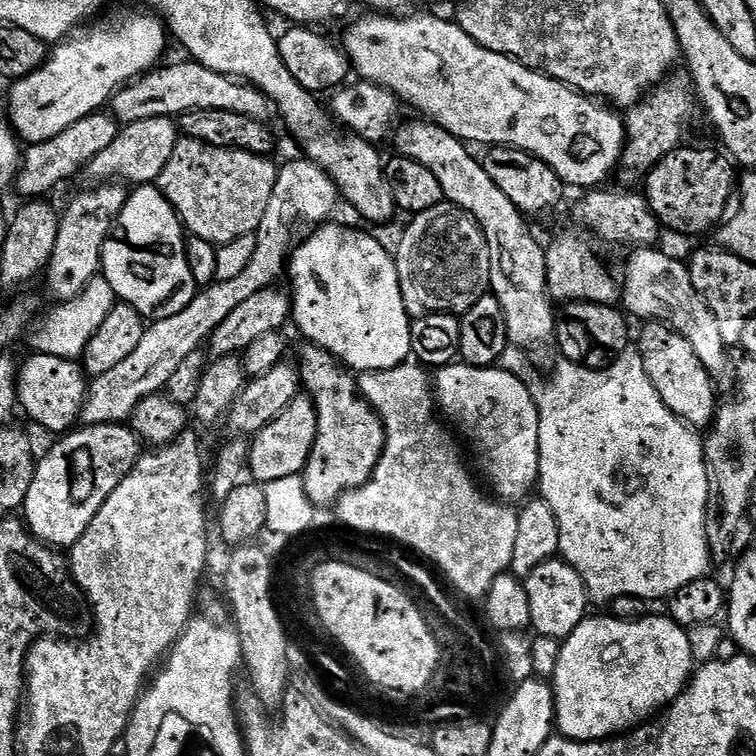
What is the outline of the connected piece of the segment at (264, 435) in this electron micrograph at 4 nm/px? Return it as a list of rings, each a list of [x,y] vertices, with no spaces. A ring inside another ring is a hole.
[[[297,395],[295,400],[289,402],[282,414],[278,414],[262,431],[255,433],[247,462],[251,479],[268,485],[276,479],[300,476],[304,467],[308,465],[315,437],[316,405],[307,395]]]

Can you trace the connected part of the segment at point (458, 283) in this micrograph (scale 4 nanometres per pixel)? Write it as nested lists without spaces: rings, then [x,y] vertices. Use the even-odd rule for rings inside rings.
[[[435,208],[417,213],[394,250],[399,289],[412,318],[429,312],[461,316],[491,289],[492,255],[480,224],[468,211],[441,210]]]

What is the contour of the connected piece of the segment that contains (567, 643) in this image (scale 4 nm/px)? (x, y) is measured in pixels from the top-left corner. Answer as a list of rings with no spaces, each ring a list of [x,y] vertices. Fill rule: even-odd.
[[[611,614],[589,615],[560,644],[560,656],[550,677],[554,701],[554,724],[569,740],[595,742],[627,733],[655,717],[672,703],[694,672],[688,633],[667,615],[649,615],[641,620],[618,620]]]

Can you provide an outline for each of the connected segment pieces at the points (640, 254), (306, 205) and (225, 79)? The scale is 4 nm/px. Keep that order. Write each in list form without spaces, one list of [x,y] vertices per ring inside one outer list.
[[[649,246],[635,249],[631,253],[633,256],[629,258],[628,265],[624,268],[624,276],[622,275],[623,307],[629,313],[632,311],[636,316],[648,316],[644,318],[651,318],[656,322],[666,322],[672,331],[682,338],[686,338],[686,342],[690,342],[690,346],[694,346],[694,354],[698,354],[698,358],[708,367],[709,372],[719,374],[727,366],[728,356],[724,353],[726,345],[722,333],[718,330],[718,322],[714,318],[710,306],[706,306],[706,302],[698,294],[698,290],[694,290],[694,282],[690,282],[687,263],[683,259],[675,260],[674,257],[667,256],[658,249],[659,247]]]
[[[299,159],[290,161],[285,168],[281,167],[277,171],[266,214],[262,214],[262,222],[254,233],[256,246],[250,262],[246,262],[246,266],[239,269],[238,274],[229,275],[232,276],[229,280],[221,279],[209,288],[197,291],[186,310],[165,320],[149,323],[144,329],[142,342],[138,342],[138,350],[134,350],[134,354],[130,354],[126,362],[114,366],[114,370],[107,374],[95,377],[87,385],[82,409],[85,425],[127,421],[134,406],[138,406],[142,398],[157,395],[161,390],[167,389],[170,374],[174,374],[178,365],[191,352],[197,351],[202,342],[207,341],[212,331],[233,310],[238,310],[238,306],[242,306],[246,298],[254,298],[254,294],[273,287],[277,283],[276,279],[285,275],[286,265],[296,245],[307,240],[331,217],[328,215],[335,210],[336,200],[338,201],[335,182],[311,160]]]
[[[195,62],[187,63],[172,64],[169,68],[157,66],[151,72],[146,72],[143,76],[119,88],[110,101],[111,115],[115,116],[121,125],[142,122],[146,118],[162,118],[163,116],[179,118],[186,112],[197,112],[198,110],[230,110],[234,114],[246,114],[246,118],[254,118],[261,122],[267,121],[268,115],[273,115],[272,101],[262,95],[252,84],[245,84],[244,81],[231,76],[223,76]]]

